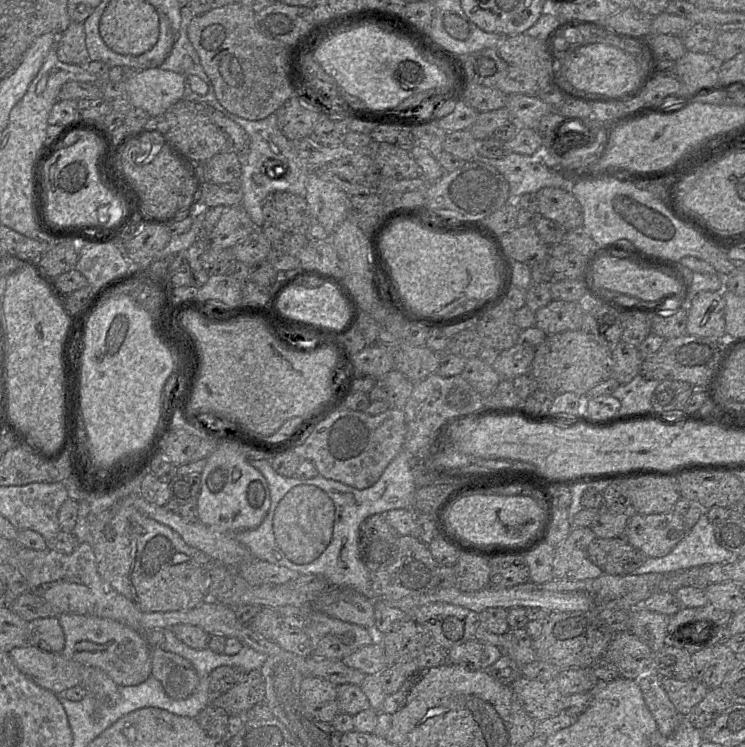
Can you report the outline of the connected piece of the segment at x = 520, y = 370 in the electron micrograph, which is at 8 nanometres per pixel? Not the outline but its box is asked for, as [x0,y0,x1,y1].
[493,344,534,380]

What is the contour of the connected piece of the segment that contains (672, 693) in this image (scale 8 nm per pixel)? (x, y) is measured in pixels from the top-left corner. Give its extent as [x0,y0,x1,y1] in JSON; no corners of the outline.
[661,678,709,717]

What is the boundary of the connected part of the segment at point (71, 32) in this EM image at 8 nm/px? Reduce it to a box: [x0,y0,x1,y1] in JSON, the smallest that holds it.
[56,21,89,65]

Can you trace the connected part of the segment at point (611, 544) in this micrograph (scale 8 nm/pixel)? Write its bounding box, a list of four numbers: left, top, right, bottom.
[586,538,647,575]

